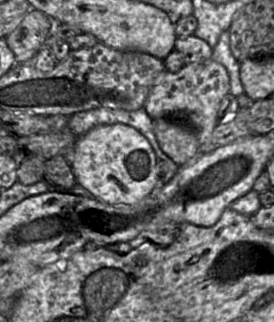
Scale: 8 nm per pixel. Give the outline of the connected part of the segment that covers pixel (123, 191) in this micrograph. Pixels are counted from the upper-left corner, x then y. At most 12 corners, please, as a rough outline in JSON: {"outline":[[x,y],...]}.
{"outline":[[126,124],[92,128],[64,156],[110,205],[158,185],[157,157]]}

